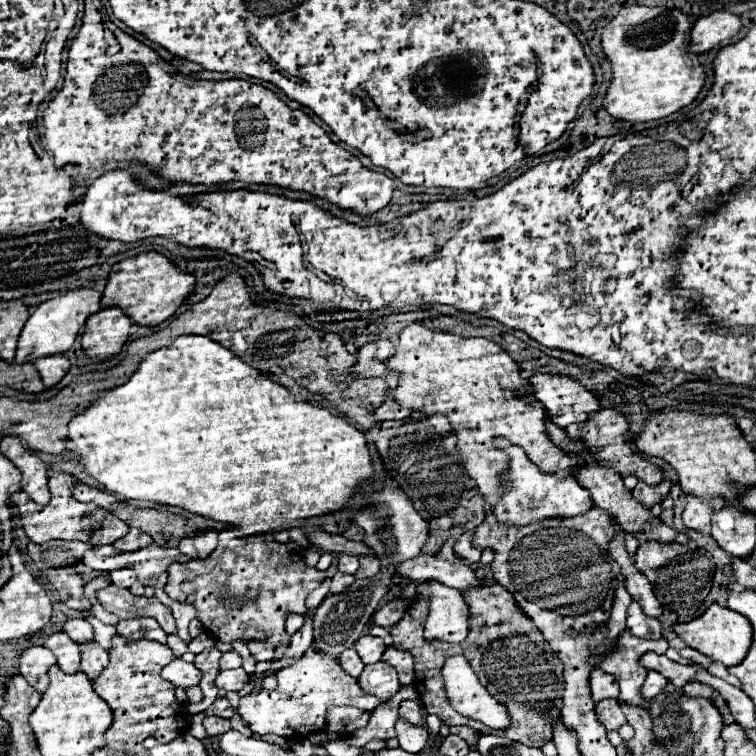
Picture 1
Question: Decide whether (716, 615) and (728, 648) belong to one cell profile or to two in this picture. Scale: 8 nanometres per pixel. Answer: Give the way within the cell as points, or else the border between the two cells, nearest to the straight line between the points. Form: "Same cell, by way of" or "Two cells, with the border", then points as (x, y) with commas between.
Same cell, by way of (719, 632)

